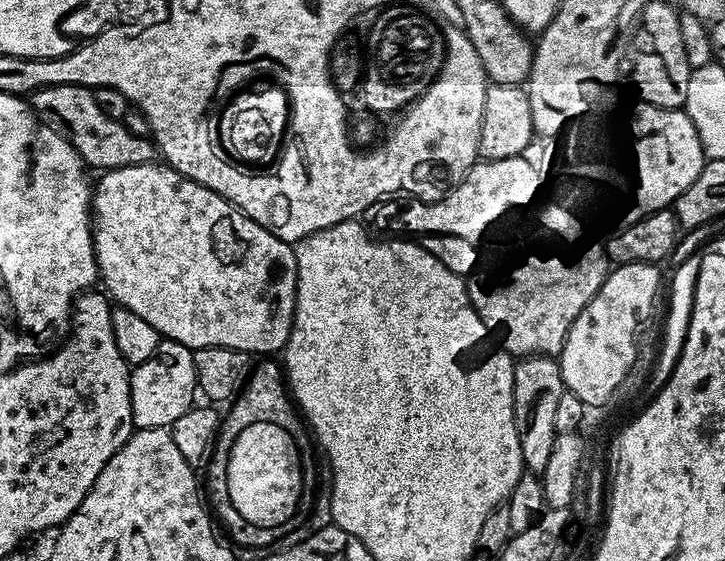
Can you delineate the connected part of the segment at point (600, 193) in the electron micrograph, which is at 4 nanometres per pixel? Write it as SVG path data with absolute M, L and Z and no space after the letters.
M635 103L609 116L600 116L597 120L581 119L563 133L556 161L552 164L552 205L544 218L545 226L554 235L576 240L591 232L608 234L613 230L629 228L642 217L667 209L704 169L706 157L700 145L698 130L687 112L678 108Z

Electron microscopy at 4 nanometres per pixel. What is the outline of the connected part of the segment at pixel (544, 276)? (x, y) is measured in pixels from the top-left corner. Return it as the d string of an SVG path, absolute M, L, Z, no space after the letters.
M592 248L589 252L528 252L509 272L501 274L497 280L480 280L477 284L474 282L468 284L468 296L472 299L472 308L478 314L478 318L482 318L482 322L488 328L489 333L498 341L499 347L507 352L513 358L523 358L526 356L551 356L559 357L560 351L564 349L564 343L568 337L570 326L574 326L574 322L578 318L578 314L582 314L582 310L594 298L594 294L598 294L598 290L602 286L602 282L608 277L610 271L610 261L603 251L600 252L596 248Z

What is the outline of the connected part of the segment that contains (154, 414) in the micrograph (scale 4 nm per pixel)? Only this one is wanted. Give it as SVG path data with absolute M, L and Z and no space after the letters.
M161 339L156 353L146 362L135 365L130 372L130 402L132 403L132 422L136 428L171 429L182 414L194 407L196 371L194 370L193 349L173 340Z

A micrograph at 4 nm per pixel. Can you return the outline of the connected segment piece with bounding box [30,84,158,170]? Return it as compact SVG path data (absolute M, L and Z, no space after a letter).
M73 84L40 88L31 93L30 107L42 123L54 130L54 134L66 138L66 142L70 142L70 146L78 150L89 169L138 166L151 164L157 159L158 149L149 137L130 134L130 130L126 130L121 121L106 118L106 114L98 110L98 102L91 88Z

